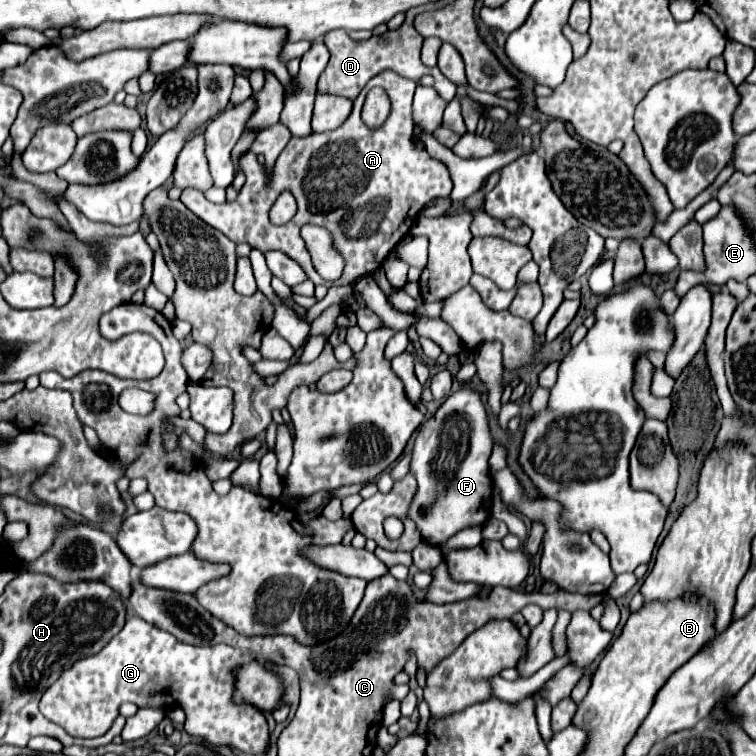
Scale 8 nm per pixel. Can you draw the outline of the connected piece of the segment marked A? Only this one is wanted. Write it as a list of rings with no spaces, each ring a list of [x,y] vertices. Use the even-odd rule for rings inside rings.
[[[390,70],[374,76],[368,86],[354,100],[354,110],[348,120],[330,132],[308,134],[304,138],[290,138],[276,164],[266,170],[258,162],[254,152],[246,152],[240,158],[240,168],[246,172],[246,184],[242,186],[236,202],[212,204],[196,188],[186,188],[180,196],[184,206],[192,210],[200,220],[226,234],[234,244],[250,244],[260,252],[280,250],[296,260],[314,284],[354,284],[358,278],[372,274],[382,266],[388,252],[408,234],[410,226],[422,212],[422,208],[434,198],[448,198],[452,192],[452,180],[448,166],[428,156],[426,150],[418,150],[412,140],[412,96],[416,82],[400,78]],[[382,86],[392,90],[392,114],[378,130],[368,130],[360,118],[364,98],[370,88]],[[290,190],[298,200],[296,216],[284,224],[274,226],[268,220],[268,210],[276,196]],[[302,224],[320,224],[334,236],[342,254],[348,254],[348,268],[336,282],[328,282],[318,276],[310,262],[310,254],[300,238]]]

